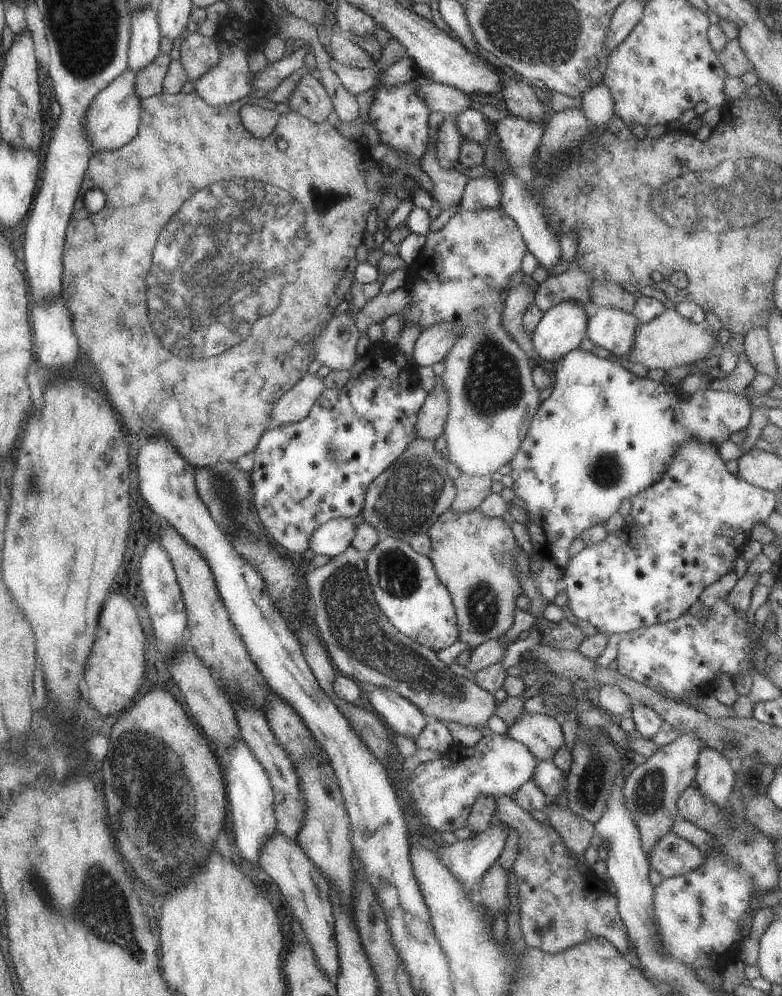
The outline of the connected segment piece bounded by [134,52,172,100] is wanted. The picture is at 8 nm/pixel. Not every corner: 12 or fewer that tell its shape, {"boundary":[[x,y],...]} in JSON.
{"boundary":[[161,52],[135,74],[139,100],[163,93],[171,60]]}

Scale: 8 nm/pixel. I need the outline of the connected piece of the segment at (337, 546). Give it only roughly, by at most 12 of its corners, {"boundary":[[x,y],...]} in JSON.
{"boundary":[[334,518],[313,531],[309,548],[330,558],[355,538],[354,518]]}

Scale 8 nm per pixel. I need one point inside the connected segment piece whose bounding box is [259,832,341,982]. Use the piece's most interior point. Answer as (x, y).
(308, 892)

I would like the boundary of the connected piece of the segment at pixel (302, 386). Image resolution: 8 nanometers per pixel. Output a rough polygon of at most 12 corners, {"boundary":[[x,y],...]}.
{"boundary":[[306,374],[274,406],[266,431],[301,422],[324,390]]}

